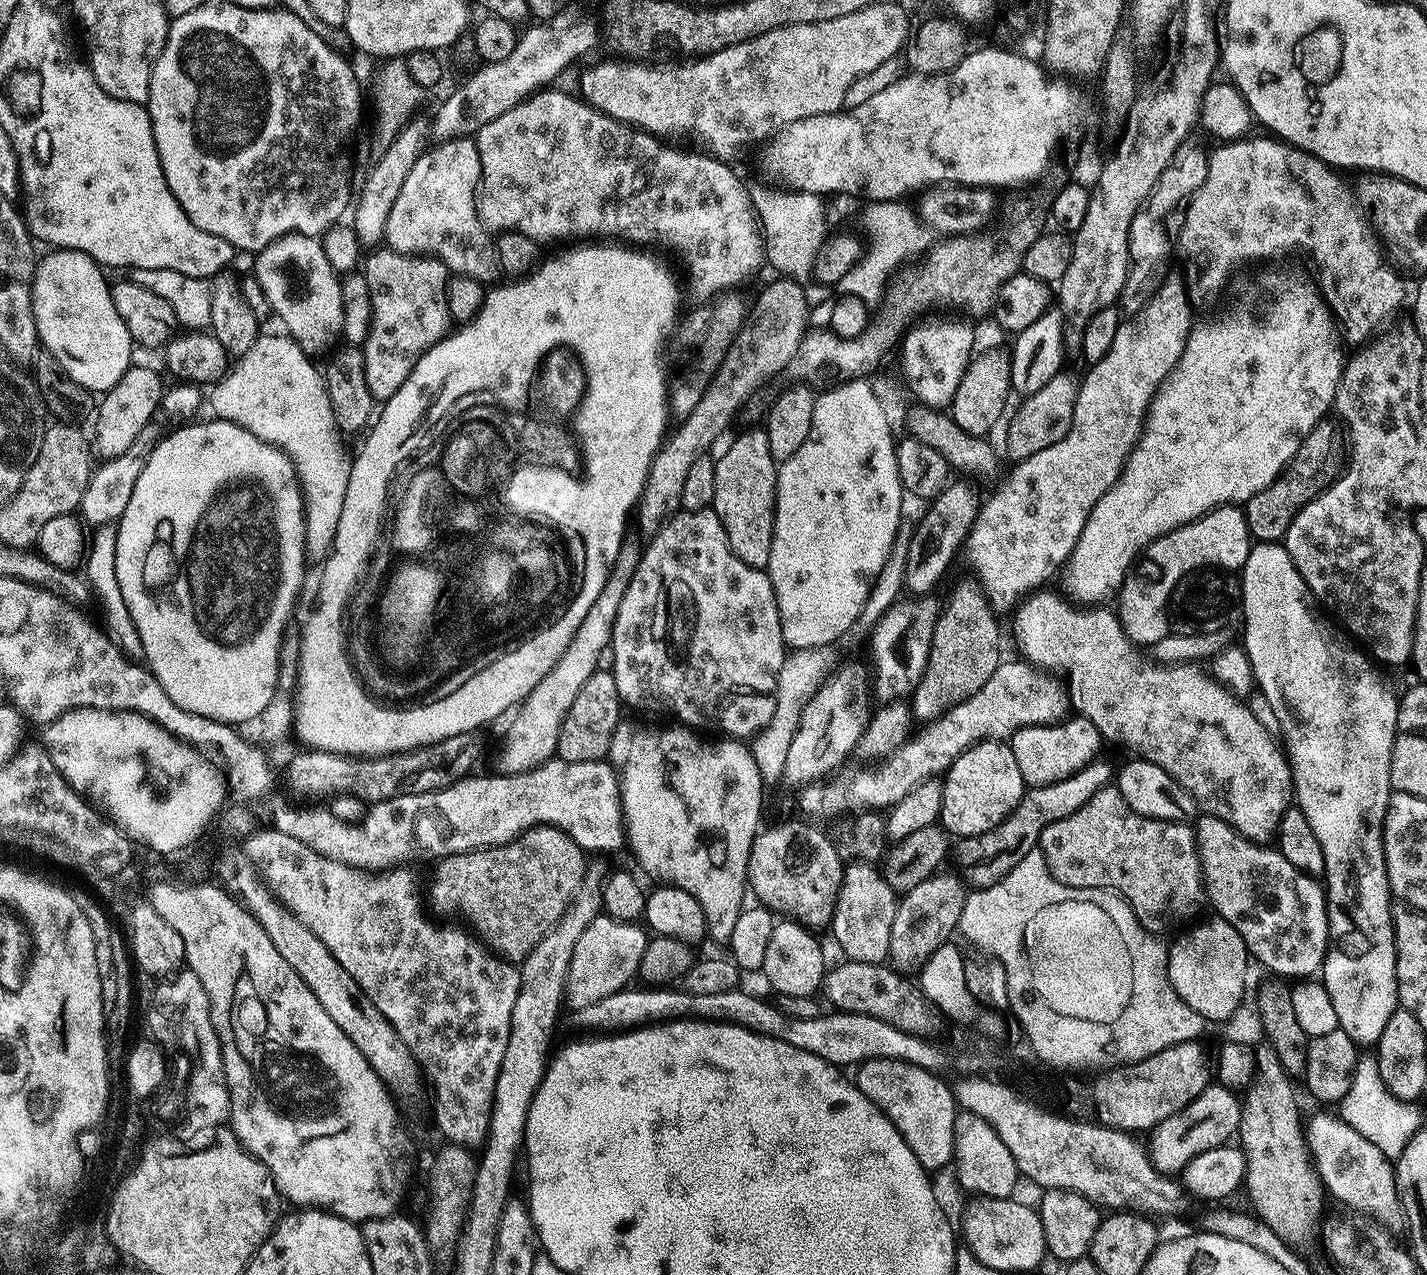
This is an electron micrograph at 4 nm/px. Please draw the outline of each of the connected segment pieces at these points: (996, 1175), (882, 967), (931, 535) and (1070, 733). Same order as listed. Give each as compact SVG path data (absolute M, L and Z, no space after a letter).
M957 1111L954 1122L954 1169L960 1184L976 1198L1009 1199L1016 1188L1018 1173L1010 1150L1006 1150L1002 1138L994 1134L994 1126L980 1118L978 1114L967 1111Z
M857 960L843 963L837 968L829 967L824 973L822 996L833 1004L833 1009L878 1018L890 1022L890 1026L898 1026L903 1032L927 1033L930 1005L915 979L907 980L903 971L887 963L867 964Z
M956 482L949 483L948 487L944 489L943 492L940 493L939 496L936 497L935 500L931 501L927 505L928 508L924 512L924 517L921 518L920 520L920 525L917 526L916 529L913 530L912 532L912 537L909 538L909 540L906 540L906 570L904 571L904 586L905 589L910 593L911 591L913 592L914 595L913 597L916 598L924 598L924 595L927 594L927 592L932 592L935 590L936 587L939 586L940 584L940 579L943 578L944 575L947 574L948 572L948 567L951 566L952 564L952 559L955 558L956 556L956 551L963 549L965 547L966 541L968 539L968 534L972 530L972 524L974 521L976 521L976 516L980 512L980 505L982 503L981 497L976 497L976 492L974 489L971 488L970 485L968 484L956 484Z
M1076 714L1063 722L1026 726L1010 737L1010 743L1014 759L1018 762L1018 770L1022 770L1025 785L1028 788L1037 788L1062 782L1062 778L1078 774L1082 766L1086 766L1101 755L1102 737L1094 722Z

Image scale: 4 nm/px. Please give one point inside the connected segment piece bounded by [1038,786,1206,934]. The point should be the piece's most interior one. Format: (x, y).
(1154, 865)

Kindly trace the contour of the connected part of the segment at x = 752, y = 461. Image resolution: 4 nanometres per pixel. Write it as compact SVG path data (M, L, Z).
M763 427L748 428L741 436L732 440L732 445L720 456L720 461L714 465L714 498L710 505L718 514L722 526L726 530L728 545L739 560L746 562L752 568L767 569L770 558L770 542L776 517L776 473L778 462L770 454L768 433Z

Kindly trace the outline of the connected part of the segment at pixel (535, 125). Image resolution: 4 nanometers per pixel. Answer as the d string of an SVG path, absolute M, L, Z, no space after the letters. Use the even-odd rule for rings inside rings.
M537 90L533 92L531 96L527 99L521 101L520 104L515 105L512 109L506 111L504 114L495 118L492 122L487 122L486 126L482 126L477 134L475 134L474 139L476 145L478 146L478 154L480 155L480 186L476 189L476 213L478 214L478 222L482 222L482 226L489 234L499 234L501 232L521 232L530 237L531 240L537 242L545 242L544 240L564 240L567 236L580 236L576 238L596 238L596 236L601 232L601 237L604 238L624 238L620 236L626 236L627 241L637 242L642 246L652 246L648 244L669 244L672 248L677 248L678 251L684 255L685 260L688 262L688 278L692 282L692 292L697 296L697 301L708 302L713 296L719 296L722 292L727 292L736 286L739 280L744 280L756 267L761 266L764 257L764 240L761 236L761 229L757 223L755 208L751 204L750 194L748 193L748 184L745 181L740 181L740 176L738 173L732 169L733 165L731 163L718 160L715 156L711 154L705 154L703 151L700 152L679 152L676 148L671 148L671 143L665 142L663 139L657 138L652 135L651 132L644 131L643 128L633 128L630 124L624 124L620 120L615 120L612 116L607 116L605 112L600 112L597 108L593 108L591 104L585 102L579 95L573 94L571 96L568 92L550 92L552 90Z

